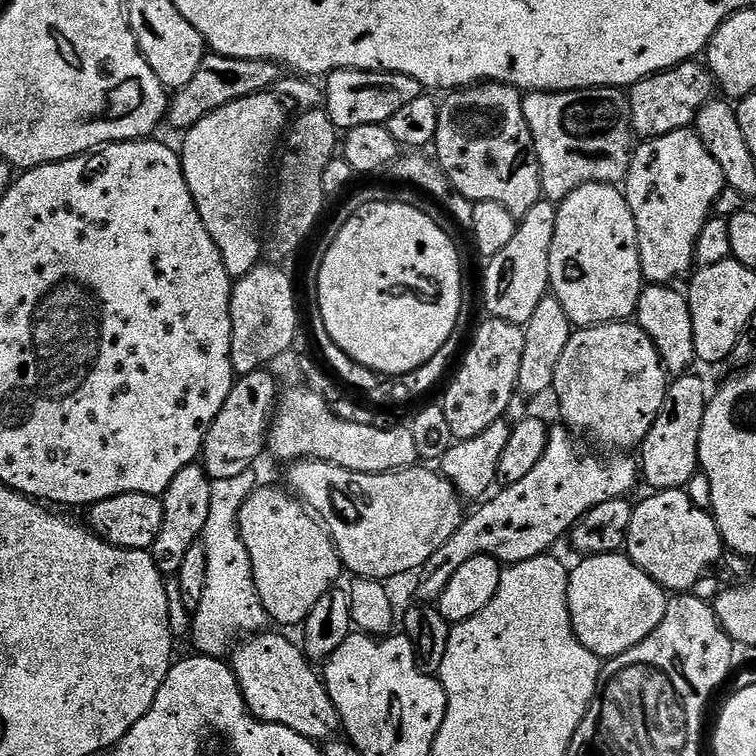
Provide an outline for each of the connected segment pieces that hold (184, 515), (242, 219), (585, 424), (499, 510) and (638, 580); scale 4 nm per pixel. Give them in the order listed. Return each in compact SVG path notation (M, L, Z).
M199 463L188 464L178 470L178 474L174 474L174 482L170 482L170 486L164 491L162 530L158 530L158 538L150 549L160 572L174 574L178 571L182 561L186 559L186 550L190 550L190 546L203 537L206 517L210 514L212 481Z
M272 90L259 92L258 94L250 94L246 98L238 98L238 102L230 102L218 110L208 112L206 118L202 118L202 122L198 122L195 126L187 129L187 131L183 133L184 148L181 147L179 153L180 165L184 171L184 177L186 178L186 186L194 198L196 209L202 218L202 226L206 226L206 234L210 234L214 246L218 246L218 250L224 259L224 265L226 266L228 275L234 280L240 279L248 274L248 272L256 265L259 265L262 260L262 258L260 258L260 179L263 178L264 171L267 170L268 163L272 160L272 155L274 155L273 160L277 155L278 145L281 143L282 137L285 135L286 129L290 124L290 115L288 116L288 112L284 109L284 105L286 105L285 101Z
M635 322L576 328L554 370L551 391L560 399L560 416L573 433L589 432L608 450L636 450L644 443L670 383L654 342Z
M559 427L549 431L543 458L522 482L501 487L496 497L485 499L473 516L472 513L465 515L450 542L446 542L442 550L434 550L419 573L420 585L416 592L424 599L421 601L439 601L450 578L454 578L454 570L475 556L492 556L507 566L545 555L551 549L548 547L563 536L565 539L591 508L627 497L636 480L638 484L638 464L633 457L632 460L628 457L631 455L612 454L609 460L587 456L576 449L573 433L567 427Z
M623 551L597 556L584 556L577 568L568 573L568 609L572 619L572 629L586 646L596 656L611 658L638 646L649 634L657 628L664 617L664 607L669 602L665 589L660 587L650 574L646 574Z

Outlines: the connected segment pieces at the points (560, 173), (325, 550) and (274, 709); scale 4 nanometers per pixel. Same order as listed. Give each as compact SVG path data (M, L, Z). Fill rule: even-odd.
M579 88L573 92L529 92L523 101L540 167L540 191L547 199L562 201L578 190L578 186L587 184L623 185L632 161L634 133L628 97L621 89Z
M258 486L253 490L240 511L240 533L250 554L254 586L258 590L258 598L262 598L262 606L268 612L269 621L300 626L310 610L314 610L318 598L337 587L339 580L336 579L342 573L342 565L324 525L291 491L281 488Z
M272 631L249 635L240 642L245 644L235 645L230 656L249 712L257 720L263 720L266 724L281 724L308 740L324 742L335 737L342 728L340 715L326 690L321 673L312 669L315 668L313 661L304 655L304 649L297 641L295 644Z

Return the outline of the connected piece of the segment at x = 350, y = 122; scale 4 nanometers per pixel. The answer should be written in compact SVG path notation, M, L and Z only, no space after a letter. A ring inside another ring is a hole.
M339 68L337 72L329 72L322 87L326 111L338 130L387 124L397 110L402 110L402 106L422 95L420 83L406 74L357 68Z

